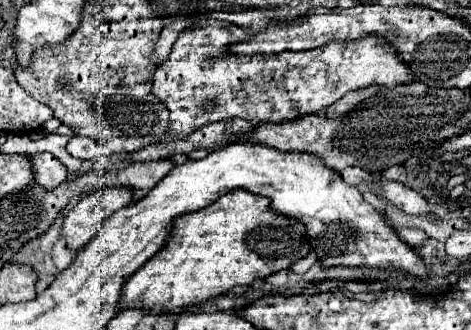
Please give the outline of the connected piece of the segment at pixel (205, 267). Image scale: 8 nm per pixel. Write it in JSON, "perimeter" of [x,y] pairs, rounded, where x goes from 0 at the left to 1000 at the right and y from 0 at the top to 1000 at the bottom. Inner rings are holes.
{"perimeter":[[[497,573],[459,615],[365,670],[348,748],[263,858],[255,936],[318,942],[335,930],[340,948],[378,948],[501,864],[535,864],[539,845],[611,815],[616,797],[650,779],[654,761],[658,742],[650,736],[641,676],[586,652],[565,597]]]}

